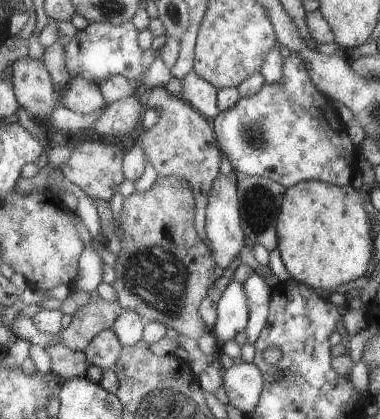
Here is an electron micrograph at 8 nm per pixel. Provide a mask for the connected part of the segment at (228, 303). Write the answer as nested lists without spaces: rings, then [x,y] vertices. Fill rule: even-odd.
[[[231,280],[218,303],[219,317],[211,332],[216,339],[218,352],[223,352],[225,343],[234,340],[236,334],[248,326],[250,306],[244,284],[238,280]]]

